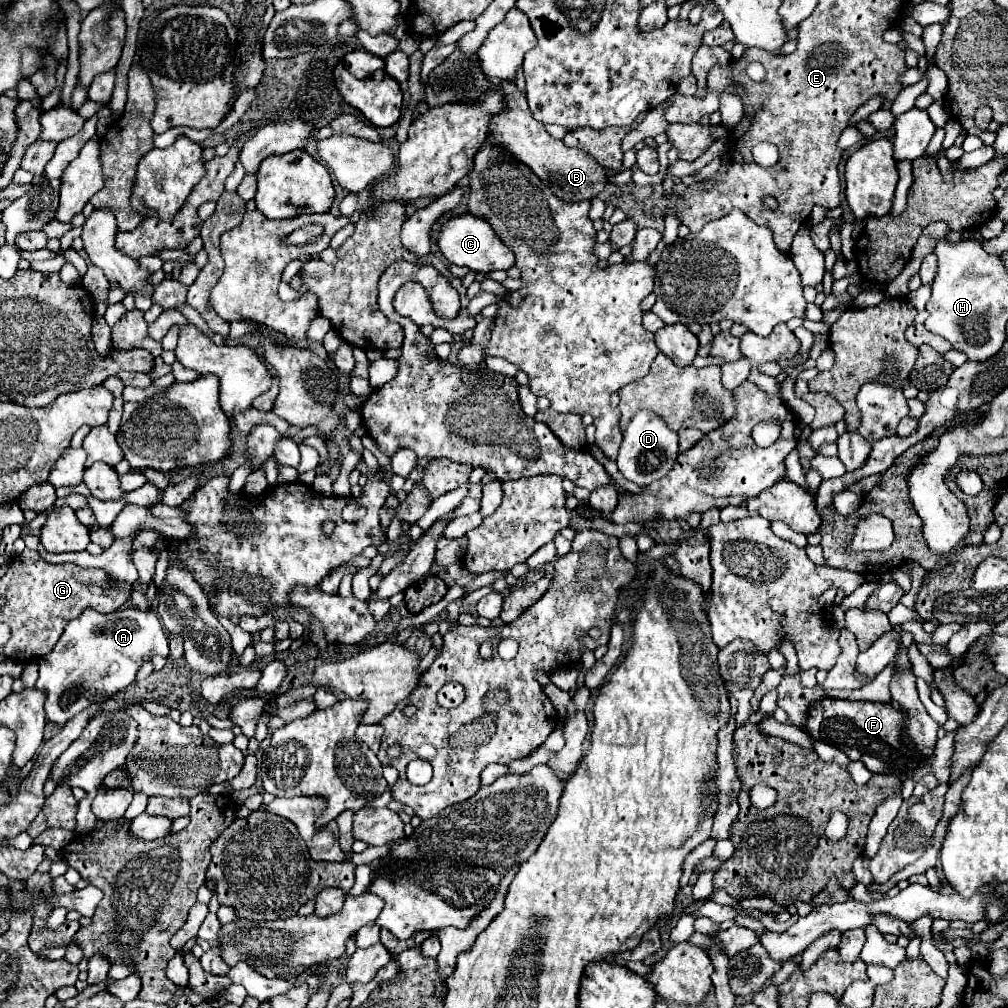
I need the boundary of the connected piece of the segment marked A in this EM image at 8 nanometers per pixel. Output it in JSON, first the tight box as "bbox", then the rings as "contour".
{"bbox":[37,609,169,727],"contour":[[[85,609],[81,617],[67,623],[53,651],[39,659],[37,689],[47,691],[47,721],[61,727],[89,705],[91,695],[123,691],[135,681],[137,669],[155,655],[169,655],[169,639],[153,611],[117,609],[101,615]]]}

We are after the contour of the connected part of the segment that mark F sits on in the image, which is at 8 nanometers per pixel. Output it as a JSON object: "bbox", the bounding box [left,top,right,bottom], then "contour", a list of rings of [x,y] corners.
{"bbox":[803,699,921,775],"contour":[[[825,699],[817,701],[809,709],[809,721],[803,729],[815,739],[841,749],[849,759],[859,759],[873,773],[901,775],[905,771],[915,771],[921,767],[921,757],[915,749],[901,743],[901,731],[905,725],[905,713],[891,703],[871,703],[871,701],[845,701],[845,699]]]}

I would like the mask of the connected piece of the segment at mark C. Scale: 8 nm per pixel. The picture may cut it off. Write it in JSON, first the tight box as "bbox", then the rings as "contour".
{"bbox":[437,213,515,273],"contour":[[[469,213],[451,217],[447,223],[443,223],[443,227],[439,229],[437,245],[439,245],[441,255],[449,263],[469,267],[475,273],[489,273],[489,271],[495,271],[495,269],[507,271],[509,267],[513,267],[513,261],[515,261],[513,253],[509,253],[509,247],[493,233],[493,229],[487,225],[487,221],[477,219]]]}

